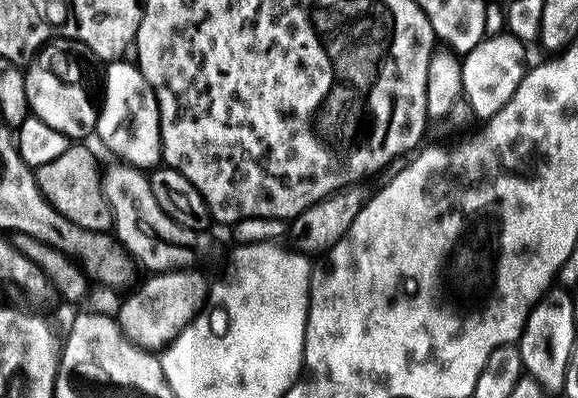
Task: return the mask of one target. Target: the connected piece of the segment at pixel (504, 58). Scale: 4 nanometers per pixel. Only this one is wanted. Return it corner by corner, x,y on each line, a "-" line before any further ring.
500,34
498,36
486,36
479,41
470,51
464,53
461,60
461,73
463,74
464,103
468,109
481,118
494,116
515,94
519,82
525,77
527,63
525,64
526,45
511,34

